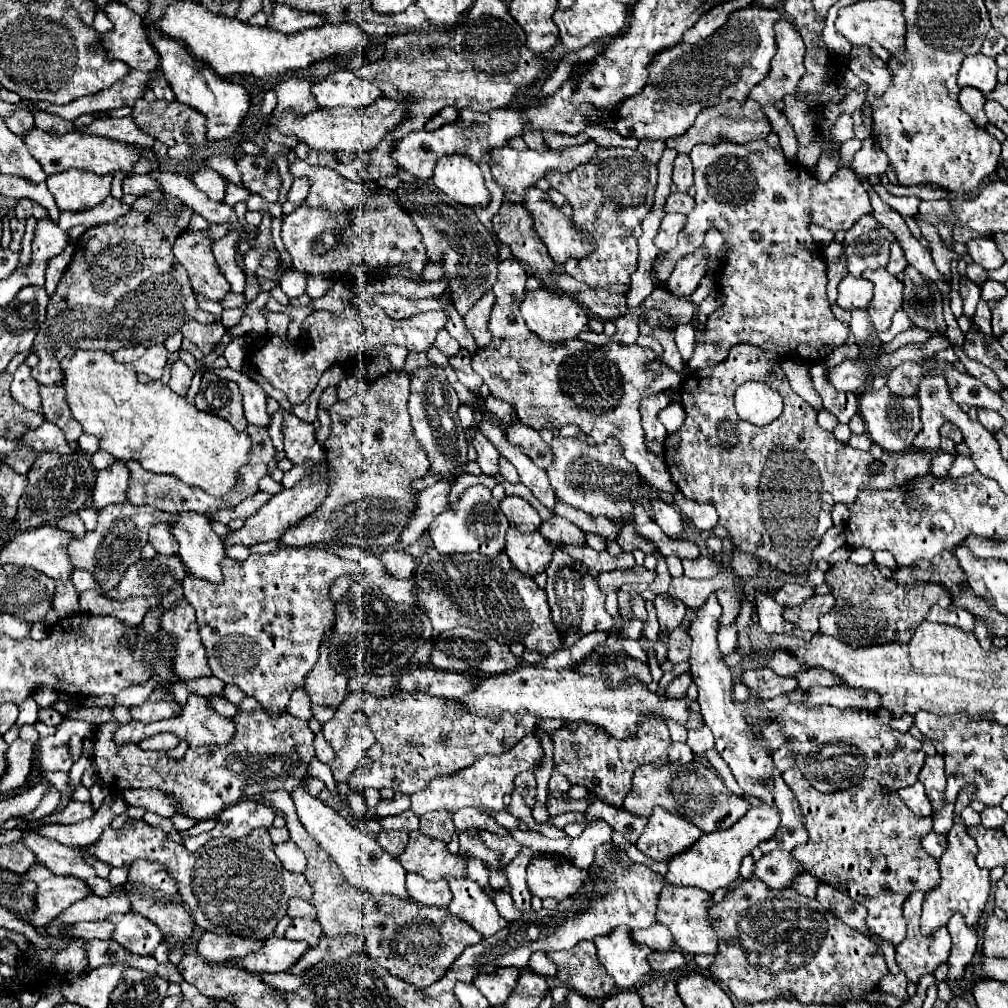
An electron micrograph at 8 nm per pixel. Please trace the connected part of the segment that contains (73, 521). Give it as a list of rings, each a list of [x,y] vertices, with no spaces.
[[[68,515],[68,517],[64,517],[64,519],[60,519],[58,523],[56,523],[56,527],[60,527],[60,529],[64,529],[64,531],[68,531],[68,533],[72,533],[72,535],[76,535],[76,539],[80,539],[80,535],[84,535],[84,523],[80,523],[80,517],[78,515]]]

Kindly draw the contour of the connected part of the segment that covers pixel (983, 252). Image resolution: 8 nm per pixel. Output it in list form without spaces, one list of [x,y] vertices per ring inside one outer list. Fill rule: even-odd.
[[[982,237],[982,239],[970,239],[966,243],[966,249],[968,249],[968,255],[972,257],[974,263],[978,263],[980,267],[984,267],[986,271],[988,269],[998,269],[1004,265],[1004,257],[1000,255],[996,243],[992,237]]]

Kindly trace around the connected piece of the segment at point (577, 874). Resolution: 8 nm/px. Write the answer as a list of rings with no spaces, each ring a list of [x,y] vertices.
[[[538,857],[528,865],[528,887],[532,895],[540,899],[552,897],[556,901],[564,901],[576,895],[584,883],[590,879],[586,869],[572,865],[568,859],[554,857]]]

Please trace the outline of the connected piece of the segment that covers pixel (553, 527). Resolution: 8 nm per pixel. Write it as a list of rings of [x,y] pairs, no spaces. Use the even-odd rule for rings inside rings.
[[[554,515],[548,521],[542,521],[542,525],[540,525],[538,531],[546,539],[550,539],[550,541],[564,541],[564,543],[570,543],[574,547],[584,547],[586,545],[584,533],[580,533],[580,529],[576,525],[572,525],[570,521],[560,519],[558,515]]]

